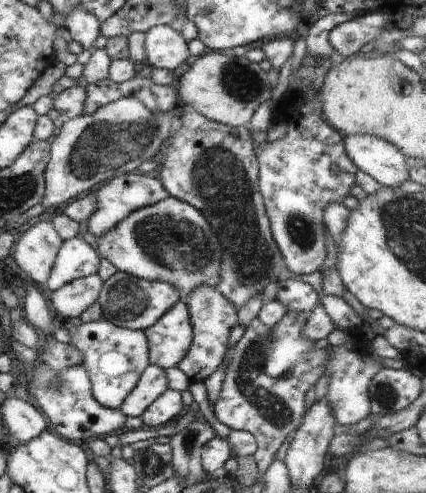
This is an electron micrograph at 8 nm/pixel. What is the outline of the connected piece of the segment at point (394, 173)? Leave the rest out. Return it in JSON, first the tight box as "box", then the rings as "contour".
{"box":[344,133,409,188],"contour":[[[361,133],[347,135],[344,137],[344,149],[358,170],[371,175],[384,187],[398,188],[409,179],[406,156],[392,142],[384,138]]]}

